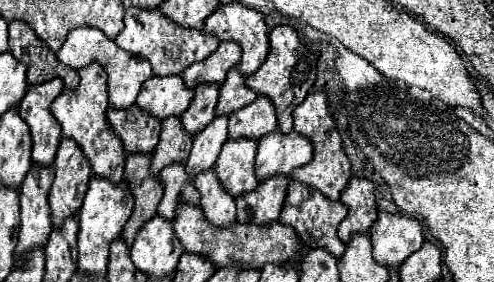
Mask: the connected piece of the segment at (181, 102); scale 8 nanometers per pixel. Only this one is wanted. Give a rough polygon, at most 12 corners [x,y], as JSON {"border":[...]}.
{"border":[[179,75],[151,77],[135,105],[157,119],[179,117],[193,89]]}

